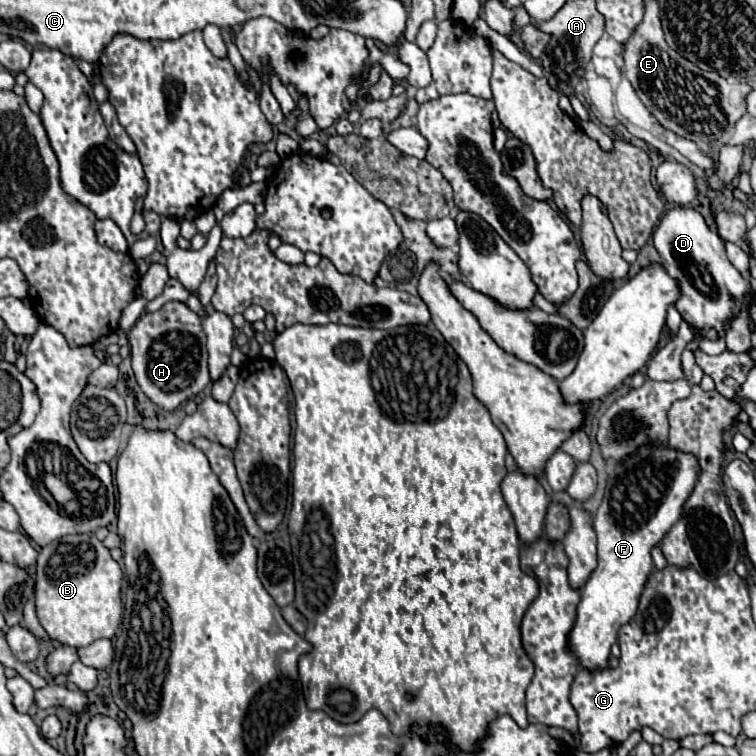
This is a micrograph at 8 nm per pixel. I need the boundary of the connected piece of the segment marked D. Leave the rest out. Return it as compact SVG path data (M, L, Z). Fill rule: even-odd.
M670 207L654 229L654 247L662 259L662 265L666 265L666 271L678 281L678 287L682 289L676 301L676 309L680 311L682 319L702 329L702 333L714 327L720 335L724 335L732 317L738 315L742 307L742 295L750 293L752 299L752 289L726 259L724 241L718 237L718 233L708 229L704 217L696 209ZM732 297L738 299L732 303Z

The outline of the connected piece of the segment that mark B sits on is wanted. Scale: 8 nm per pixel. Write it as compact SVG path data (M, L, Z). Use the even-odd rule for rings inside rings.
M94 533L66 535L42 547L38 555L36 613L46 633L70 647L86 647L96 639L112 639L122 619L122 571Z

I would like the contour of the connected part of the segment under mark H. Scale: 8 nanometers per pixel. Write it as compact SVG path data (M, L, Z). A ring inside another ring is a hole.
M170 301L156 313L146 313L128 333L132 349L132 369L140 389L158 407L172 411L184 401L194 399L208 383L208 353L202 319L186 303Z

